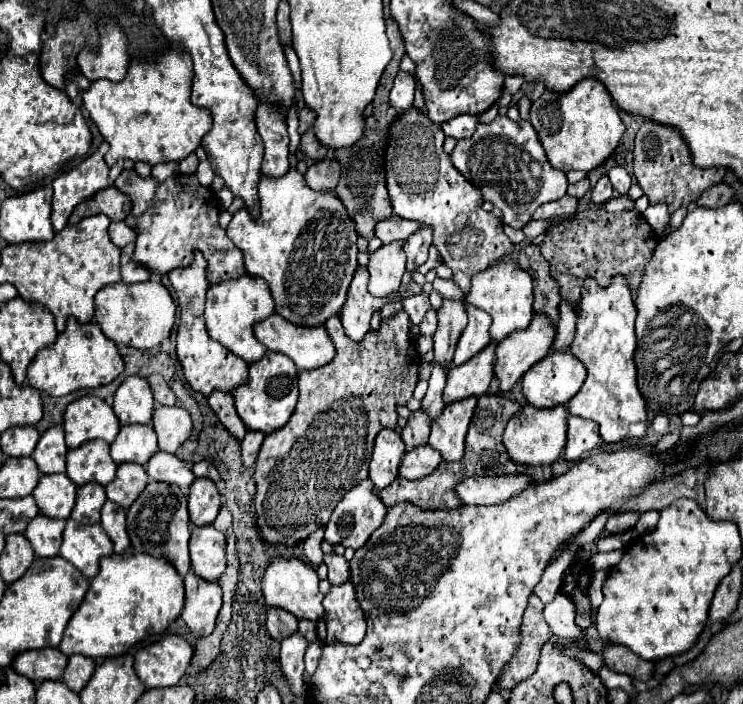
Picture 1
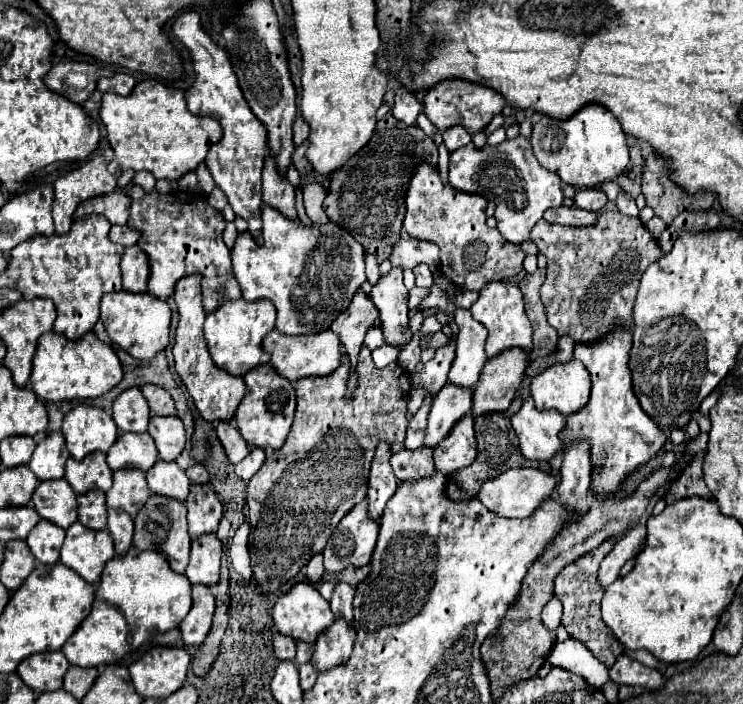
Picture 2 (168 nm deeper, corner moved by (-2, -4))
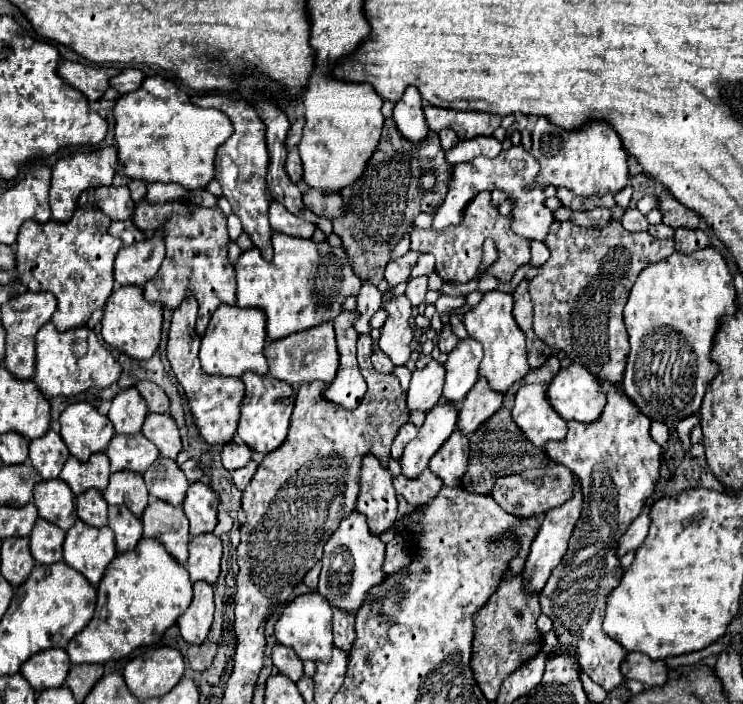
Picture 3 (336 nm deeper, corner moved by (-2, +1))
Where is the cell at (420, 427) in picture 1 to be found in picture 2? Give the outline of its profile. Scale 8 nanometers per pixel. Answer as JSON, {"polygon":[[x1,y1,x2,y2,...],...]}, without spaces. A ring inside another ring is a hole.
{"polygon":[[420,446,418,450,402,448,400,452,392,454,390,464,392,464,392,470,400,482,430,476,434,472,432,450,428,446]]}

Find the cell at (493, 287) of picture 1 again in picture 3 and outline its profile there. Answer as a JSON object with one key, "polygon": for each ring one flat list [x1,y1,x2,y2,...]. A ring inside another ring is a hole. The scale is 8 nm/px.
{"polygon":[[488,291,484,299,466,313,464,327,470,339,476,339,484,347,484,359,480,363,480,377,488,381,490,389,496,393,506,393,508,387,520,381,528,371,530,365,526,361,526,337,516,325,512,317,512,295,502,291]]}

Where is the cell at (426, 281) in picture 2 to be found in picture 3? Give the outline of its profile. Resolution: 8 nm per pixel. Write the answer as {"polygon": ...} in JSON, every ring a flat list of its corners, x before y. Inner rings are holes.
{"polygon":[[416,277,416,279,410,279,410,281,408,281,408,287,406,287,406,293,404,293,404,295,410,299,412,307,418,307,418,305,424,301,424,295,426,295,426,291,428,291,426,279,428,279,428,277]]}

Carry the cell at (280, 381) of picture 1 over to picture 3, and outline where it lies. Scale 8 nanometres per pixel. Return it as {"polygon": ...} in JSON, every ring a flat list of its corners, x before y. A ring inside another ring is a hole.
{"polygon":[[252,371,244,373,240,379,246,385,246,395,242,399,242,409,240,409,238,437,252,451,266,455,276,447,280,447,288,435,288,425,290,425,290,415,294,405,294,389,284,381,278,381,270,375,256,375]]}

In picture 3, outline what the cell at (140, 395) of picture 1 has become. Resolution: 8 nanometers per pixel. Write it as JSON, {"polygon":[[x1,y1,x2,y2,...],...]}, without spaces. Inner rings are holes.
{"polygon":[[130,387,112,399,108,419,112,421,116,433,138,433,146,419,146,411,146,401,138,389]]}

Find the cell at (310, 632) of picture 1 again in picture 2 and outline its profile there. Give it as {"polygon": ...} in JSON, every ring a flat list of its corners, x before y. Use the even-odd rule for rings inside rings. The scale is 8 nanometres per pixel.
{"polygon":[[298,642,298,652,296,652,296,662,298,664,304,664,312,658,312,652,314,652,314,644,310,642]]}

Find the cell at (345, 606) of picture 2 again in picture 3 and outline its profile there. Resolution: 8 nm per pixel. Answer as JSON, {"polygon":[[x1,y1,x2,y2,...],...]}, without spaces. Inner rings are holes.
{"polygon":[[334,609,334,647,348,653,354,645,356,633,354,633,354,615,344,613,340,609]]}

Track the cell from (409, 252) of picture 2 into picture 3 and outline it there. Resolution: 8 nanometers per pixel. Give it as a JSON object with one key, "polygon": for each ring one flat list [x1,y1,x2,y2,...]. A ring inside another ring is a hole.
{"polygon":[[408,251,404,257,394,259,394,261,390,261,390,263,386,265,386,275,384,275,384,277,386,277,386,281,390,283,390,287,394,287,394,285,410,279,410,269,412,269,412,265,416,263,418,257,420,257,420,253]]}

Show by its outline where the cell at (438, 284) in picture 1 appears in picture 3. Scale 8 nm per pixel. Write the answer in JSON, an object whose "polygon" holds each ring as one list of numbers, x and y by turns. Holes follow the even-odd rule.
{"polygon":[[486,273,486,275,480,277,478,289,480,289,482,293,488,293,488,291,492,291,492,289,498,289,498,285,500,285,500,281,498,281,492,273]]}

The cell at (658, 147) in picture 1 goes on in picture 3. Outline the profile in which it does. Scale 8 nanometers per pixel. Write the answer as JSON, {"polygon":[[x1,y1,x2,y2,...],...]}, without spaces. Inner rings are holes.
{"polygon":[[662,191,662,195,660,195,660,211,664,215,662,223,672,229,678,229,678,227,696,229,698,227,700,217,692,209,680,205,668,191]]}

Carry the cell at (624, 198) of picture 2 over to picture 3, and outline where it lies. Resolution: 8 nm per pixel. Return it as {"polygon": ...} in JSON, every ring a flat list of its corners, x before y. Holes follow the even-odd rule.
{"polygon":[[626,209,622,225,626,231,648,231,648,221,638,209]]}

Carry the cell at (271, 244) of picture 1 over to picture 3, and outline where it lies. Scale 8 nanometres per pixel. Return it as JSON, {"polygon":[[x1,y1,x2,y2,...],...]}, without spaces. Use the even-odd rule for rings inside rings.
{"polygon":[[274,233,272,245,274,259,270,263,264,261,260,251,254,247,250,251,244,251,236,265,236,305,256,307,264,311,266,335,270,341,336,319,346,297,358,295,362,283,350,269,348,257,342,247,330,247,330,251,320,251,320,247,312,239,296,239,282,233]]}

